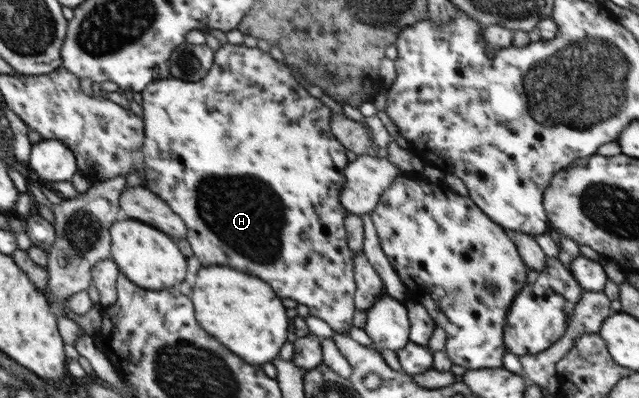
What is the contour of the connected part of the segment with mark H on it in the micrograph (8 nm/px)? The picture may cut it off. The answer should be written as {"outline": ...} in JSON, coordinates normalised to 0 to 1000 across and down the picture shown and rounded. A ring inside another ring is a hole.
{"outline":[[[351,106],[335,133],[332,171],[315,204],[297,206],[268,193],[238,206],[221,229],[225,307],[225,339],[221,377],[228,435],[228,465],[250,500],[255,500],[283,548],[294,585],[291,601],[300,616],[304,641],[316,666],[360,666],[372,681],[385,681],[410,706],[423,711],[440,751],[460,751],[485,779],[485,794],[513,812],[521,832],[543,842],[552,817],[557,709],[554,696],[554,641],[543,613],[540,545],[543,525],[534,513],[534,485],[540,475],[538,440],[546,399],[543,374],[526,349],[518,327],[520,279],[482,231],[480,214],[466,198],[444,153],[430,153],[423,136],[410,131],[402,116],[391,121],[360,113]]]}

